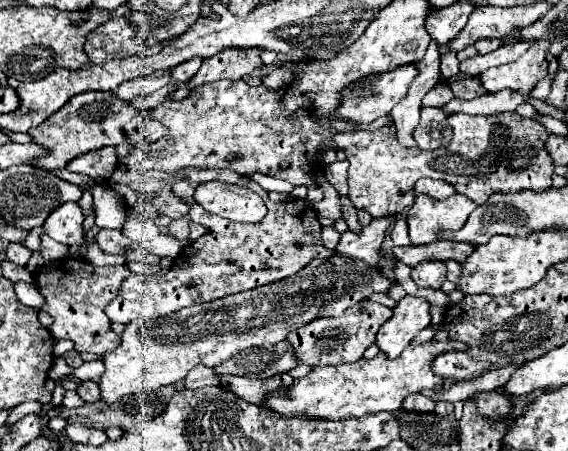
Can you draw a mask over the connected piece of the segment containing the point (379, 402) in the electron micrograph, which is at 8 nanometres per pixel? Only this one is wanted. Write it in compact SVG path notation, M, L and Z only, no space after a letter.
M429 340L425 344L407 346L401 356L395 360L385 358L385 354L377 354L371 360L357 360L351 364L341 366L319 366L309 376L295 380L293 388L285 394L273 394L267 396L265 406L279 412L281 416L309 416L309 418L325 418L325 420L339 420L345 416L363 416L367 412L395 412L401 408L403 400L411 392L421 390L435 390L439 384L443 384L443 378L437 378L437 374L429 372L431 362L451 350L469 350L463 342L457 340Z

